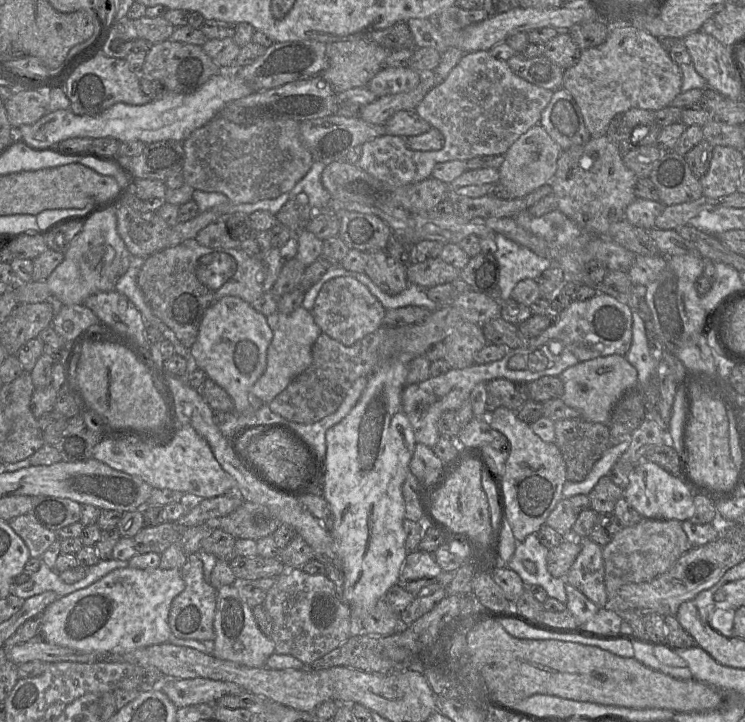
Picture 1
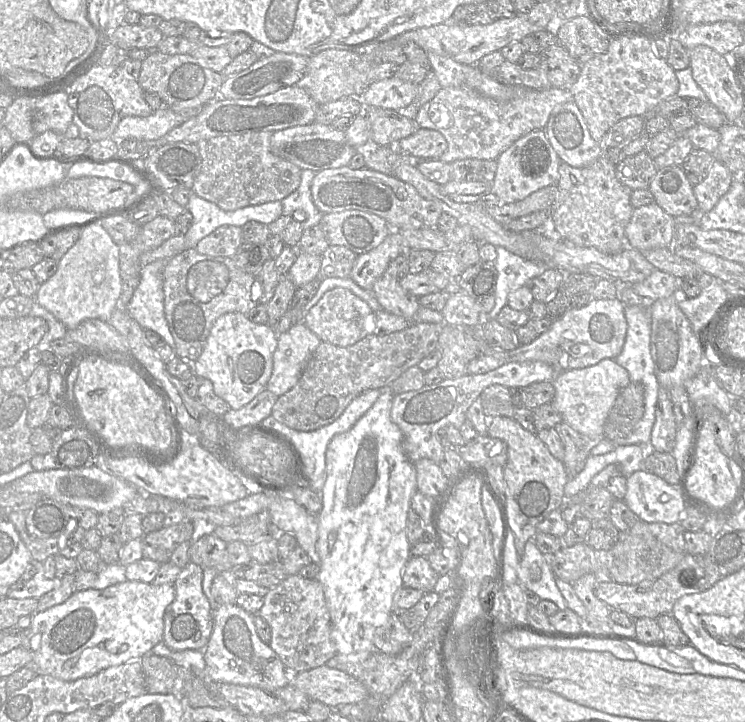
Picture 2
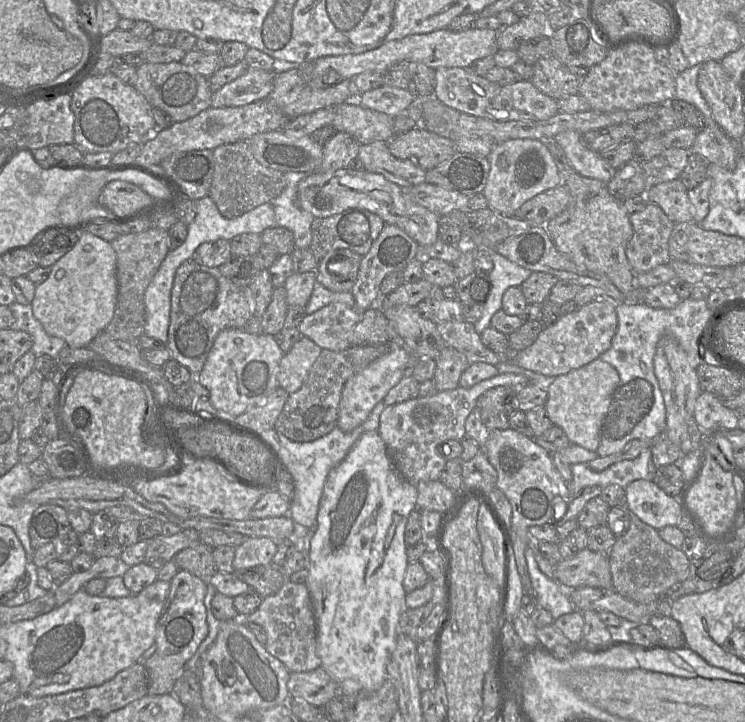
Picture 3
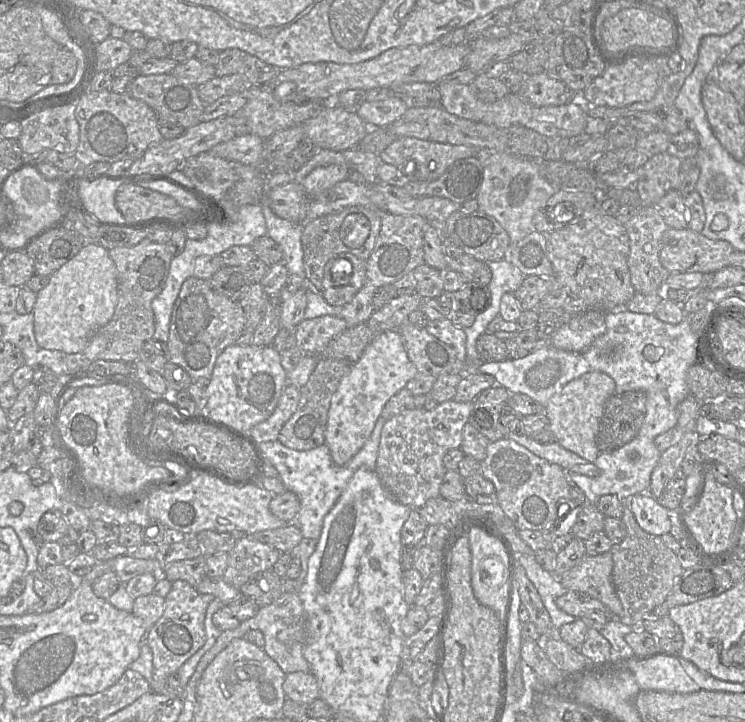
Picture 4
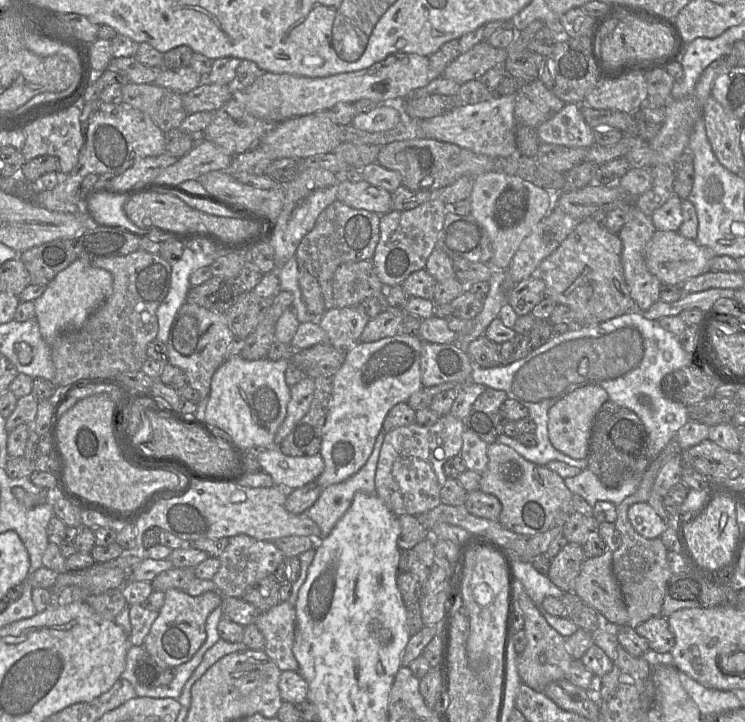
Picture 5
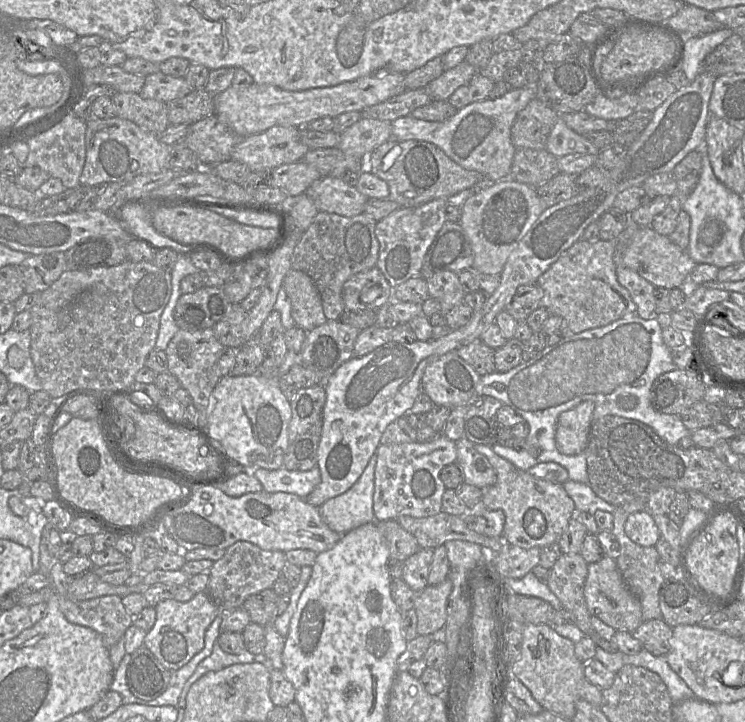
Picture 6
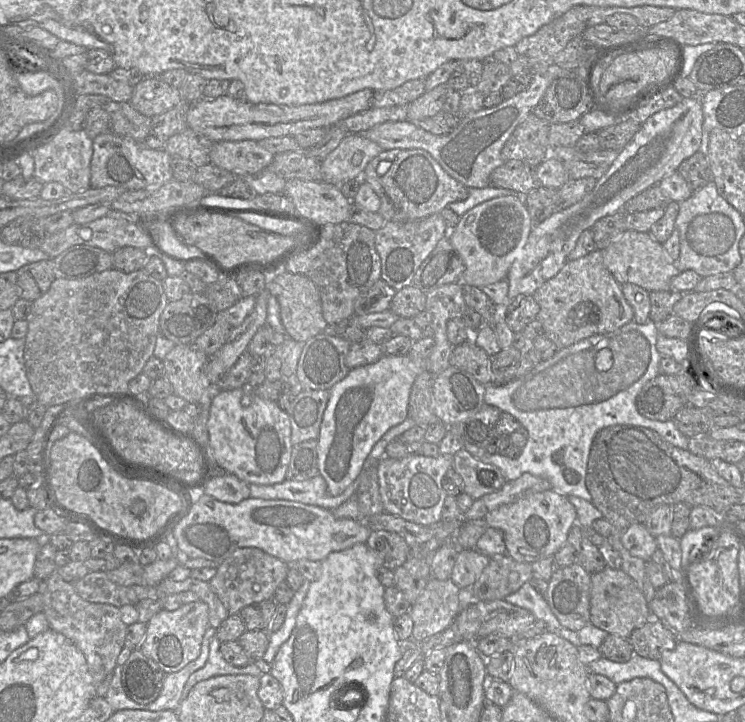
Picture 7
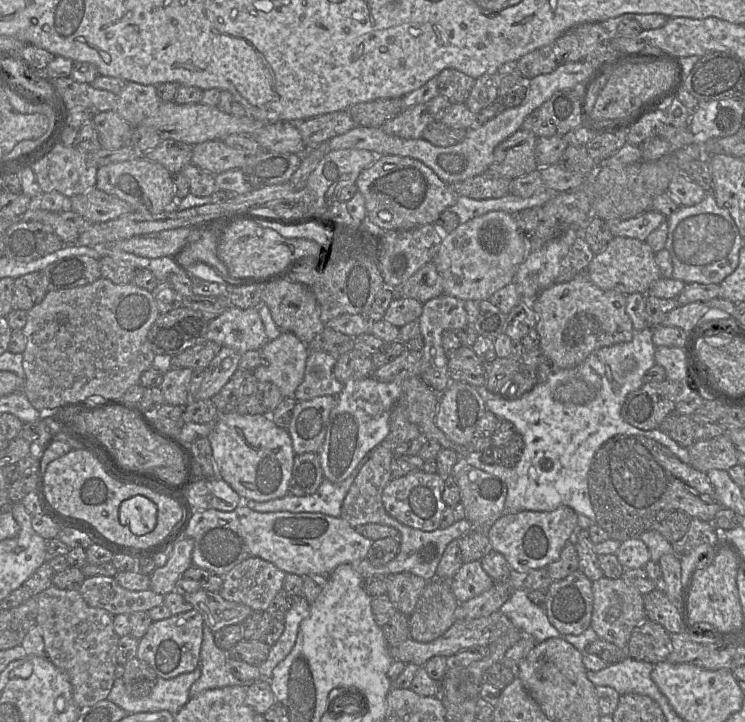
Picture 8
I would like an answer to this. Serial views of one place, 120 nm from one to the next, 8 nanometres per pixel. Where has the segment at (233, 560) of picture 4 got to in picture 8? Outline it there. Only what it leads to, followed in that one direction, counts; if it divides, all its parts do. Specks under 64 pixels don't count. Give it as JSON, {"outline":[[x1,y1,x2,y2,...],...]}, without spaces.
{"outline":[[250,557,223,576,220,596,253,611,268,611,276,594,283,589,286,573,272,563]]}

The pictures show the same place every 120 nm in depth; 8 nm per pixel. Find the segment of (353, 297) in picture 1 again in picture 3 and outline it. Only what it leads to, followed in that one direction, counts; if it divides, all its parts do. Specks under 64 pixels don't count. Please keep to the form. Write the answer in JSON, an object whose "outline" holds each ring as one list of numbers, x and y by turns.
{"outline":[[332,302,305,315,299,331,320,348,341,352,351,347,351,335,361,320,362,311,341,302]]}

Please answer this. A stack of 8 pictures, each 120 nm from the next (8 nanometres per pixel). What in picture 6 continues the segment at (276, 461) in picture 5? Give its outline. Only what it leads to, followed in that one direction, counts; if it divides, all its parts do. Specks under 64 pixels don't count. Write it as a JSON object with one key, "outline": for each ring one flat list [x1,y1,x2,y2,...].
{"outline":[[317,465,308,471,291,471,284,467,276,470,259,468,249,471,262,484,265,492,292,493,303,499,306,499,321,482]]}

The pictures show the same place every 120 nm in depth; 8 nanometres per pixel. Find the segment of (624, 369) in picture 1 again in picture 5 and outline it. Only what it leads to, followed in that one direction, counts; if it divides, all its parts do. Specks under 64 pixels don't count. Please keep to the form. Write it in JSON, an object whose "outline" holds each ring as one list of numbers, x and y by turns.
{"outline":[[598,385,578,388,556,402,549,410,548,434,552,445,574,459,587,459,590,450,594,418,602,405,609,400,607,391]]}

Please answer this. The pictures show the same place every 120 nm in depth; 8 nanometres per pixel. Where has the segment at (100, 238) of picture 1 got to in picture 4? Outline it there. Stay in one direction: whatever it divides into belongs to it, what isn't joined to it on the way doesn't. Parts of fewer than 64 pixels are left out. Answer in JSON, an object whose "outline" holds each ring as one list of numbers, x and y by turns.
{"outline":[[95,243,85,244,37,293,33,314,38,345,66,354,82,351,93,335,112,319,117,301,117,269,108,250]]}

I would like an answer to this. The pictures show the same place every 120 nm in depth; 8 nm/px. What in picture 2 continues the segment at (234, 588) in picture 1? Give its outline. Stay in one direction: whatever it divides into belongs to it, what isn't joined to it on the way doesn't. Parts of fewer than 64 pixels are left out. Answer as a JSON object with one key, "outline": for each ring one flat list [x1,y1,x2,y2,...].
{"outline":[[235,604,220,605,205,648,206,679,216,683,252,686,273,693,291,682,291,676,279,656,258,636,253,615]]}

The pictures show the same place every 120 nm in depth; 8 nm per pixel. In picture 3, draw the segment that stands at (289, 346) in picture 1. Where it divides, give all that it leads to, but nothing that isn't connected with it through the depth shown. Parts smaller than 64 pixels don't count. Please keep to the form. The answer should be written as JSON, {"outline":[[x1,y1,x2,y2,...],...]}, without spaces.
{"outline":[[302,336,281,358,278,386,289,394,299,390,321,351,322,348,312,340]]}

